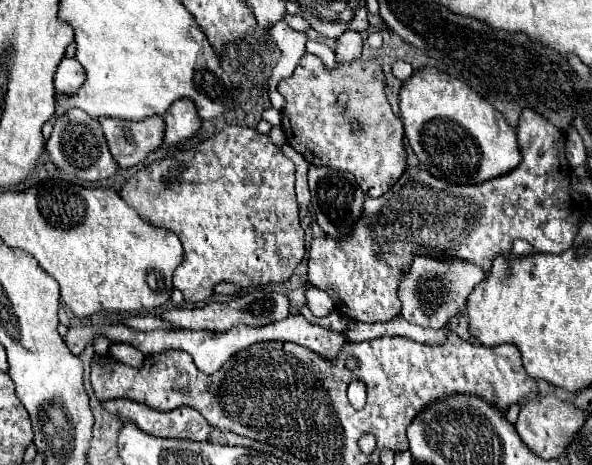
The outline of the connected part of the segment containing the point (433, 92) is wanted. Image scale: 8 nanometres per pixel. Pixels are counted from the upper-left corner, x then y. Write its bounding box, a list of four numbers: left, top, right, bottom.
[400,72,520,184]

